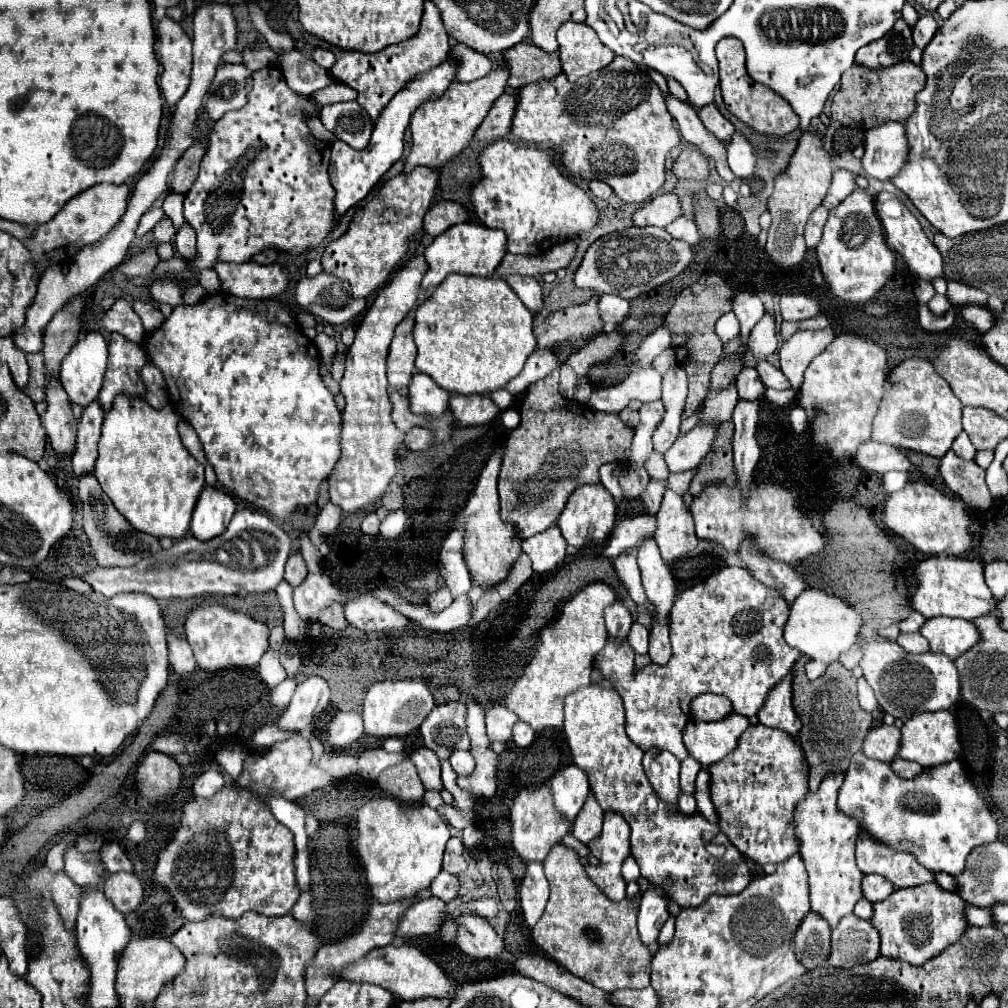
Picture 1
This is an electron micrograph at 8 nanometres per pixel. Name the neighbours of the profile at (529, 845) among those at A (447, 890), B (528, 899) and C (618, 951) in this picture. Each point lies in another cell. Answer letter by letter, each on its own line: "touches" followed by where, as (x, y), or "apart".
A: apart
B: touches (534, 862)
C: touches (550, 851)

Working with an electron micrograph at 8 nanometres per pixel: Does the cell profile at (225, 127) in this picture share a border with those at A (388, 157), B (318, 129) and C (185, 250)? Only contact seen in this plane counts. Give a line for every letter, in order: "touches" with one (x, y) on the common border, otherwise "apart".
A: touches (331, 183)
B: touches (312, 134)
C: touches (195, 237)

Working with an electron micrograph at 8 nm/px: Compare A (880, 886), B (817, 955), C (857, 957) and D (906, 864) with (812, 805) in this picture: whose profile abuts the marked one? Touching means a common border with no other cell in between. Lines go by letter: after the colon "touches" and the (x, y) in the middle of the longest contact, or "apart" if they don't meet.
A: touches (860, 886)
B: touches (822, 917)
C: touches (840, 919)
D: touches (855, 858)

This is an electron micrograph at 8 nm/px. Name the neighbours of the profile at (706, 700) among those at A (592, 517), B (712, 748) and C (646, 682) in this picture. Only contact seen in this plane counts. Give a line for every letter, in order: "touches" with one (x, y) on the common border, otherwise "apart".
A: apart
B: touches (712, 721)
C: touches (713, 693)

